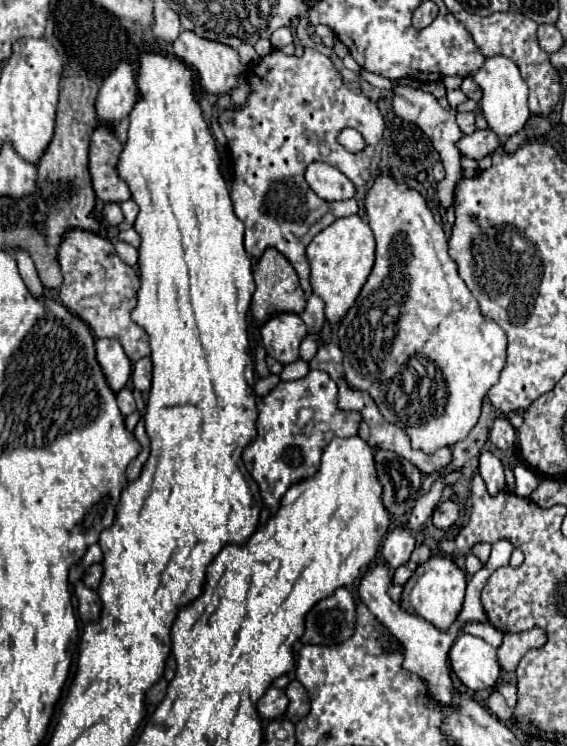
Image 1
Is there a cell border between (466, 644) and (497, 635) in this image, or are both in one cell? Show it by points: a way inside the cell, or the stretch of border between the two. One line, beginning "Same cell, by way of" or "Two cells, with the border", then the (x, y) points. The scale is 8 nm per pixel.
Two cells, with the border (461, 632), (481, 637), (496, 649)

